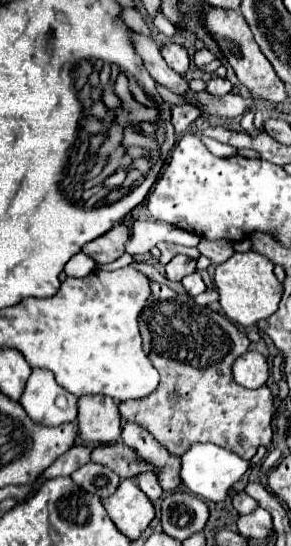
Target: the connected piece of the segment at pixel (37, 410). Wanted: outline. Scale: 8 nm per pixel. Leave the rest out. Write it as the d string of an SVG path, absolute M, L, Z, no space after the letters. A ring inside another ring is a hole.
M38 368L32 370L20 404L26 410L26 414L36 424L42 424L42 426L60 426L64 422L74 422L78 416L78 398L74 394L62 390L62 386L56 384L52 372L38 370ZM60 394L66 394L66 398L68 398L66 410L62 410L54 404L54 400Z

